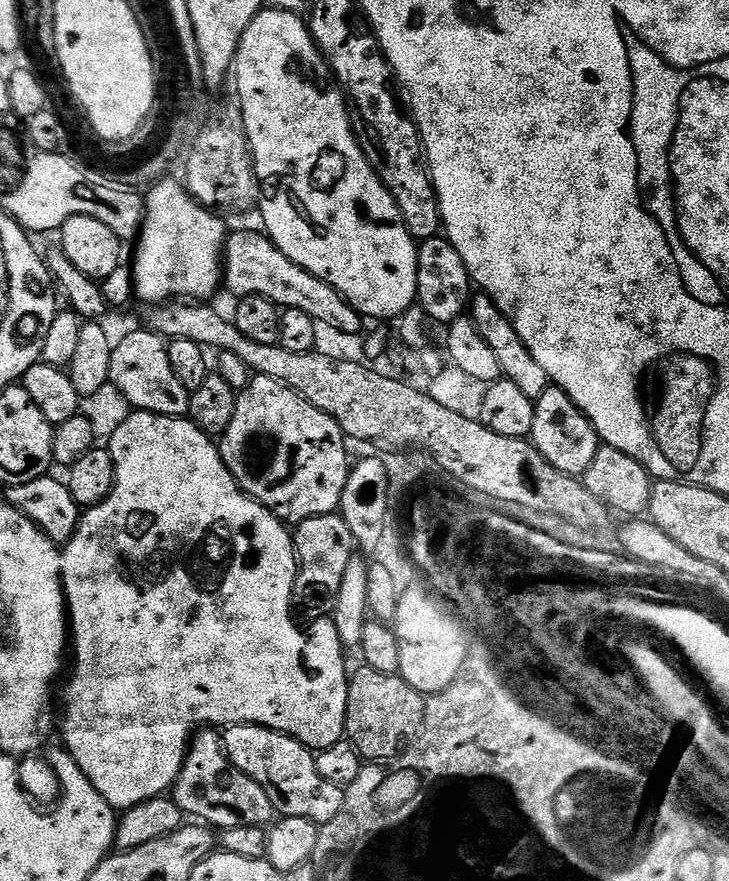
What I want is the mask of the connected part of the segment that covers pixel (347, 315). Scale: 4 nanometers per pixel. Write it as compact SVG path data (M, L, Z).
M233 231L229 235L222 253L222 280L226 288L233 292L233 297L261 296L270 302L274 302L276 307L281 310L290 308L302 310L303 314L308 314L315 322L326 323L334 326L335 329L354 333L361 331L362 317L360 313L354 310L354 306L350 306L348 301L338 294L338 290L331 288L325 280L320 280L314 274L302 270L302 266L298 266L293 260L286 258L286 254L282 254L282 250L278 250L274 246L274 242L268 239L263 231Z

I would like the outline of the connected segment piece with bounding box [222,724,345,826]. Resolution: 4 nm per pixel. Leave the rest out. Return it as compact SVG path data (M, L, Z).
M230 724L223 729L222 739L224 742L224 752L227 753L233 765L242 774L254 778L262 790L270 798L273 809L281 817L306 818L313 820L317 826L325 826L337 815L344 811L345 789L334 786L334 782L326 782L322 774L318 774L318 766L313 749L306 747L302 742L298 742L292 736L287 736L284 732L279 732L273 728L264 728L261 724Z

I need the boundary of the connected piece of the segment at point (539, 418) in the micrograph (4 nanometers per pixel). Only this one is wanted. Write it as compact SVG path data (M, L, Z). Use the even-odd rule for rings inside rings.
M550 386L542 394L542 398L534 401L534 430L531 434L532 445L554 466L554 470L562 470L562 474L570 474L577 478L583 477L586 470L590 470L590 462L594 462L594 454L598 454L602 443L600 435L594 430L594 426L586 418L586 414L572 401L561 388Z

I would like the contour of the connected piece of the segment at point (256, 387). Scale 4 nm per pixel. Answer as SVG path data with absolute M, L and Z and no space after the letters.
M253 375L248 385L239 389L234 418L230 418L230 426L226 426L224 435L218 440L220 456L238 486L289 526L339 509L350 471L348 448L344 444L348 445L345 434L330 414L324 413L282 382L262 375Z

